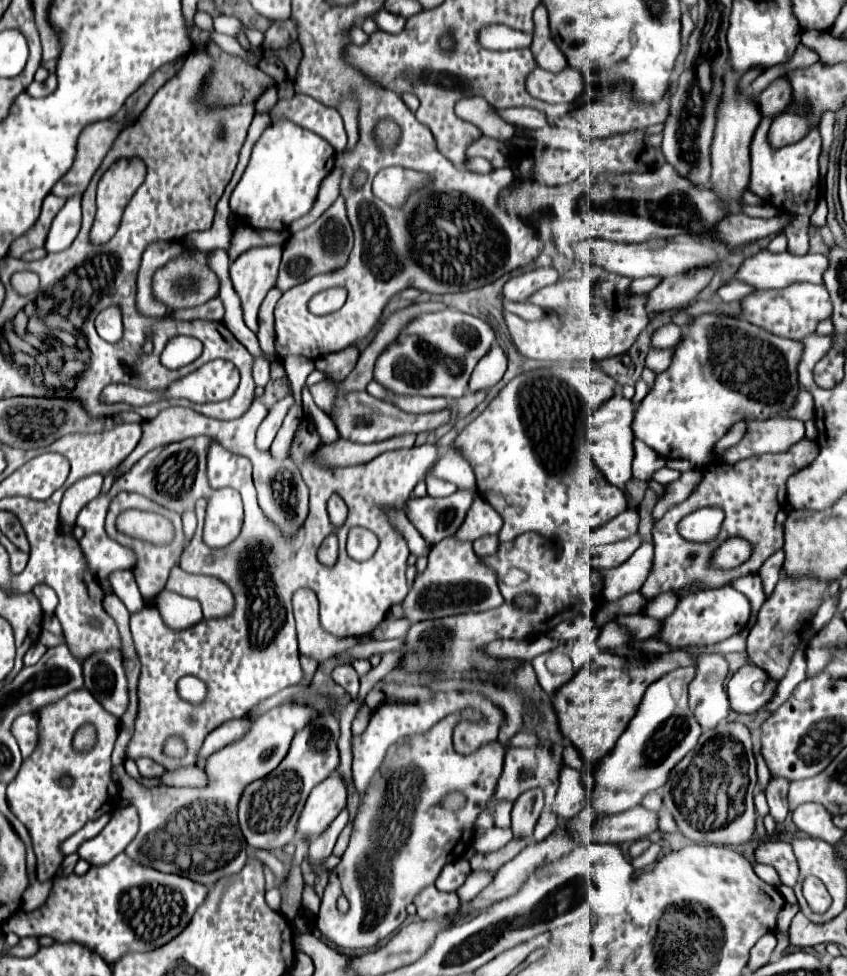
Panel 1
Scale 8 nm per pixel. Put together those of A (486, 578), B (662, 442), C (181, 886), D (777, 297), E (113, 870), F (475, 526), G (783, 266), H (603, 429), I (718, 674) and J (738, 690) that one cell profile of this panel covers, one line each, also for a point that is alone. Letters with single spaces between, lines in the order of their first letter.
A
B
C E
D
F
G
H
I
J

